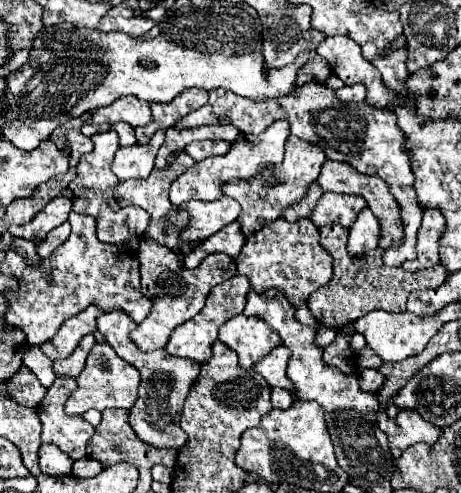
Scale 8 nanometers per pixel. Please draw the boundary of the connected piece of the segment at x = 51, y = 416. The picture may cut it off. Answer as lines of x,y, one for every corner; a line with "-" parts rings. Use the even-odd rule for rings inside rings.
58,376
54,380
54,384
48,388
44,400
40,402
40,406
36,408
40,422
42,422
42,442
44,444
54,444
58,446
62,452
66,452
72,460
80,460
86,456
86,444
94,434
94,426
84,420
82,416
68,416
64,412
64,402
68,400
68,396
74,392
76,388
76,378
70,376

